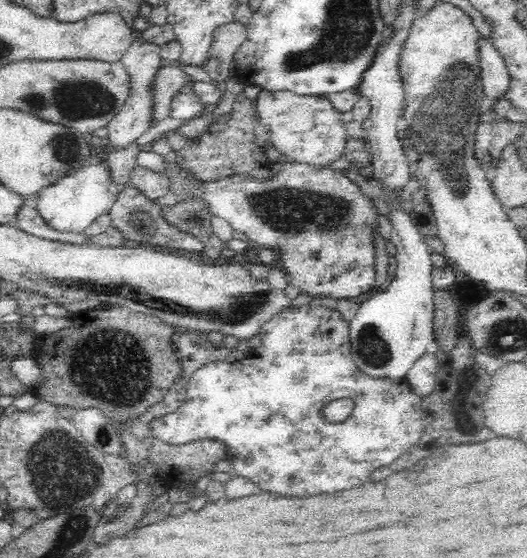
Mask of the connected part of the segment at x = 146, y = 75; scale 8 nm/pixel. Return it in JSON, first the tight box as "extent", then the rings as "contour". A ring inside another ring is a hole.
{"extent":[107,37,161,150],"contour":[[[138,37],[133,40],[126,53],[121,57],[120,61],[124,64],[130,93],[128,99],[124,103],[124,107],[107,125],[108,143],[111,150],[124,149],[128,145],[134,143],[141,135],[144,135],[152,127],[154,116],[154,75],[161,68],[160,61],[160,44],[155,44]]]}

